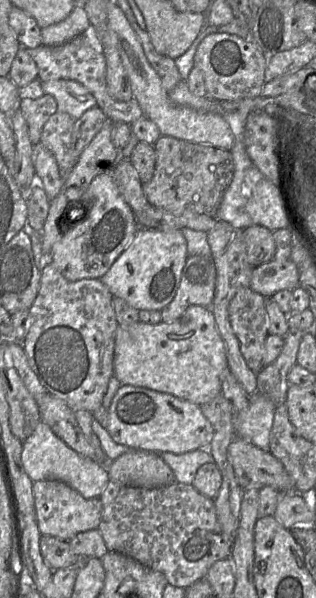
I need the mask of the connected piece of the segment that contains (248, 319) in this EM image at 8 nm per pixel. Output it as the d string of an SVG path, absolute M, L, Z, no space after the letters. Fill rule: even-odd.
M243 287L228 306L230 324L239 341L240 351L255 374L264 368L265 341L269 335L265 303L265 297L249 287Z

